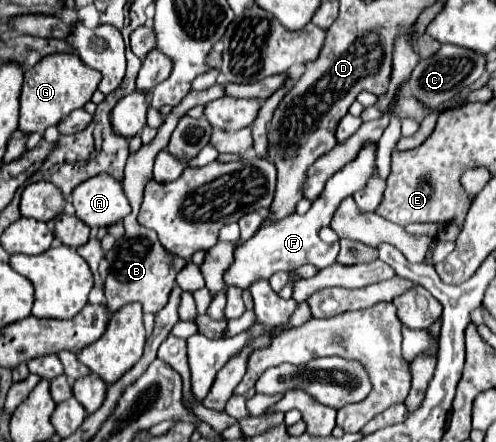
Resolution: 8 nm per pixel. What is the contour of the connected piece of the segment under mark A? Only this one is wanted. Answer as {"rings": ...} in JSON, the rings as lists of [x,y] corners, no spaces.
{"rings":[[[108,173],[90,177],[72,191],[76,217],[88,227],[110,227],[130,213],[130,203],[122,185]]]}

